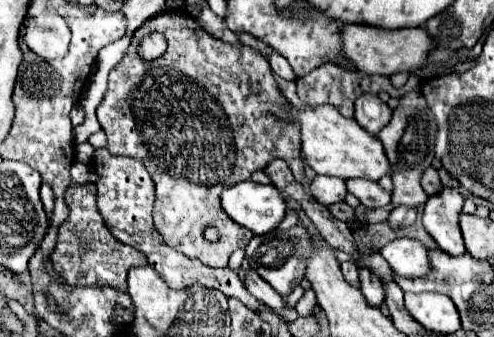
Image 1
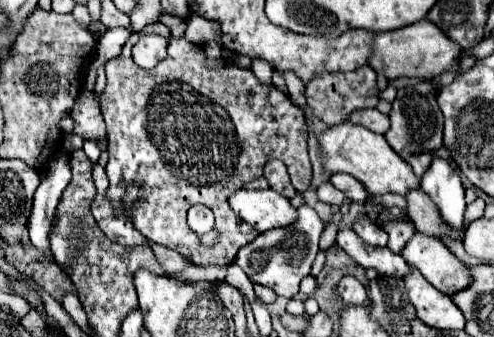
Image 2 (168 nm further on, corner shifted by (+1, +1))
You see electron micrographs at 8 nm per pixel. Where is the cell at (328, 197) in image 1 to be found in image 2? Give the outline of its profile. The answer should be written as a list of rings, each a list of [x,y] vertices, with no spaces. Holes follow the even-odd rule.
[[[329,182],[321,184],[319,190],[317,190],[317,194],[319,194],[319,200],[323,200],[327,204],[335,204],[335,206],[347,204],[347,196],[343,192],[339,192],[337,188],[333,188]]]

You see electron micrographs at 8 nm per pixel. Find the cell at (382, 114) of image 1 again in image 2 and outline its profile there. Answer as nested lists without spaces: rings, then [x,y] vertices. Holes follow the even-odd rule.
[[[367,108],[367,110],[357,110],[351,114],[349,118],[353,124],[359,124],[363,128],[369,128],[375,134],[385,134],[389,130],[389,118],[385,114],[381,114],[375,108]]]

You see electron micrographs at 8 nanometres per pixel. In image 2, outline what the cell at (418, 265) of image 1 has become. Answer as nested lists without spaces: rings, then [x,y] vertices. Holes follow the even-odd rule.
[[[415,234],[401,254],[407,264],[415,266],[439,292],[447,296],[461,292],[471,282],[467,264],[453,256],[451,250],[437,238]]]

